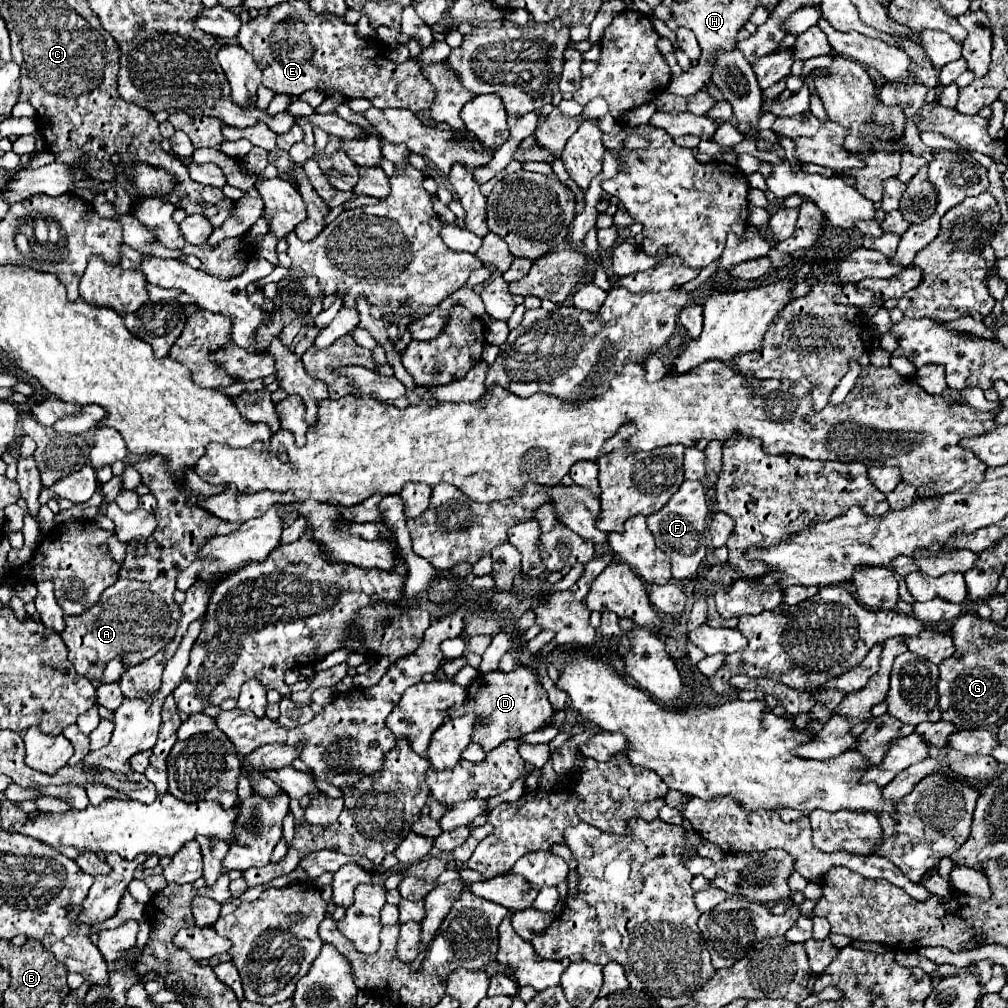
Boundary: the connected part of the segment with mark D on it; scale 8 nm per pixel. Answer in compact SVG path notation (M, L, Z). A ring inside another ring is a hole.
M515 668L509 674L503 672L487 672L479 674L467 688L467 698L463 702L463 708L449 708L449 716L459 716L461 712L475 712L481 726L473 732L473 742L477 742L485 752L491 752L495 746L503 744L511 738L521 738L529 732L535 732L543 726L547 726L553 718L553 706L549 700L543 700L547 692L539 682L539 676L527 668Z

